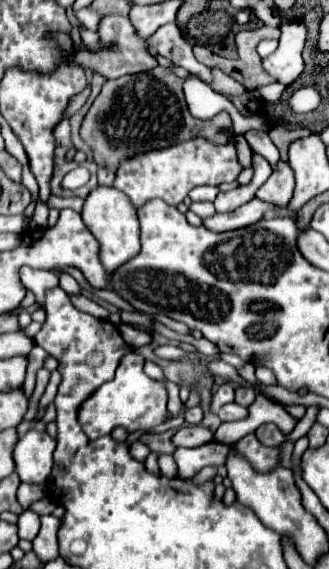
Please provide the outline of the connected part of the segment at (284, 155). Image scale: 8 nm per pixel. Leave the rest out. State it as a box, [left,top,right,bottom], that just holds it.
[270,127,311,160]

